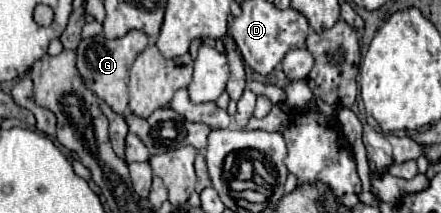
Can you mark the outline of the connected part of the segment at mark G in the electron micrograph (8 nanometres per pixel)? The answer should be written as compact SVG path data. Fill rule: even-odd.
M131 30L123 38L117 38L117 40L107 40L103 36L81 40L77 48L77 70L85 86L91 88L99 98L103 98L111 106L111 110L117 114L123 114L127 110L129 66L147 46L149 46L149 38L139 30Z

